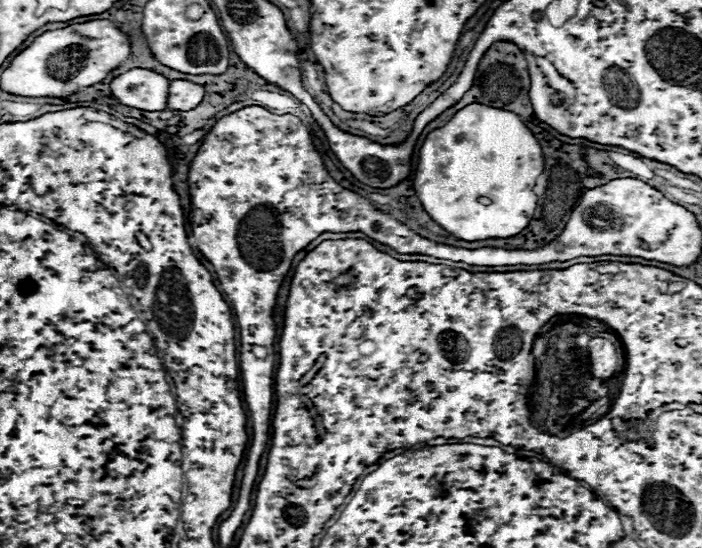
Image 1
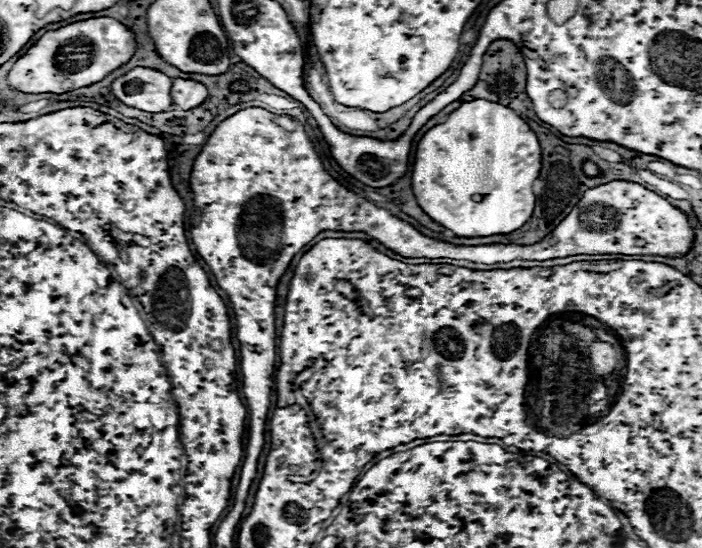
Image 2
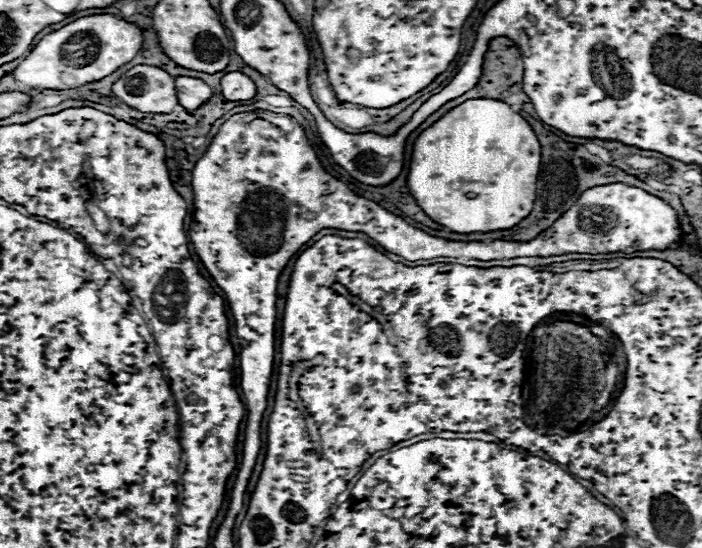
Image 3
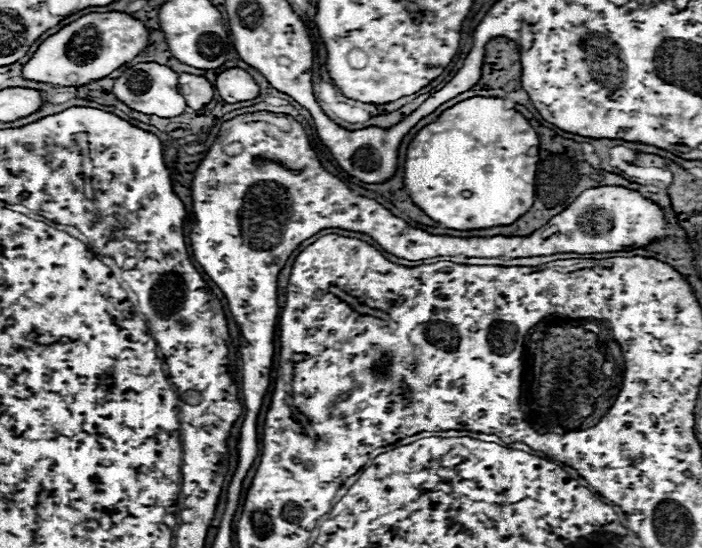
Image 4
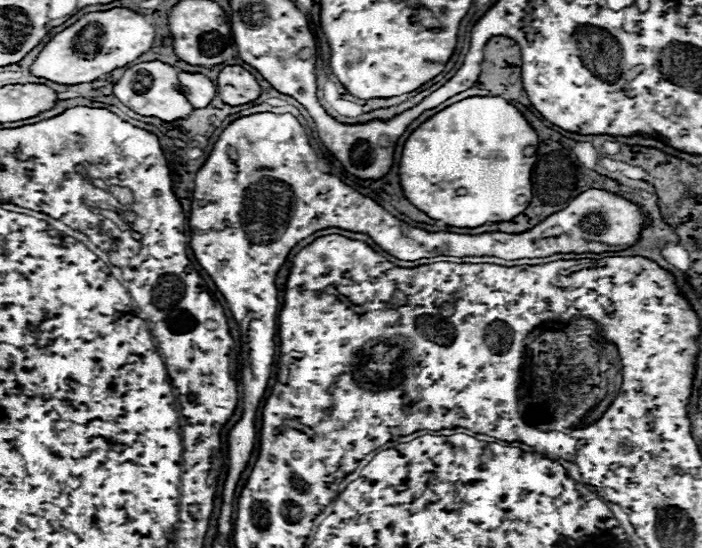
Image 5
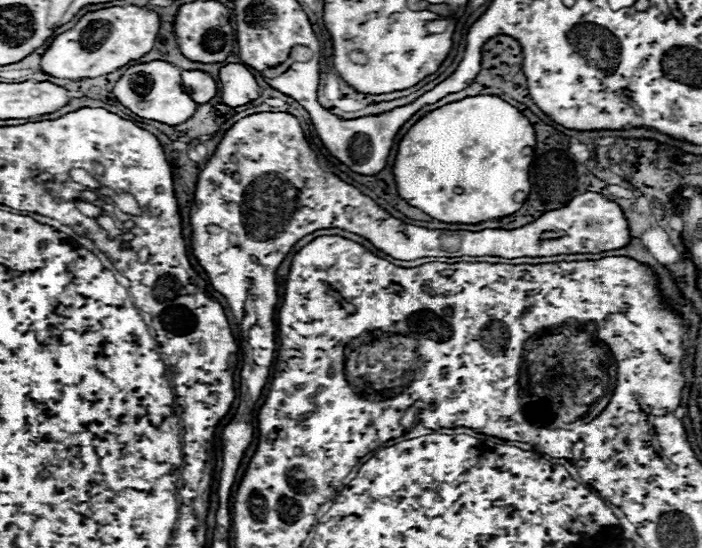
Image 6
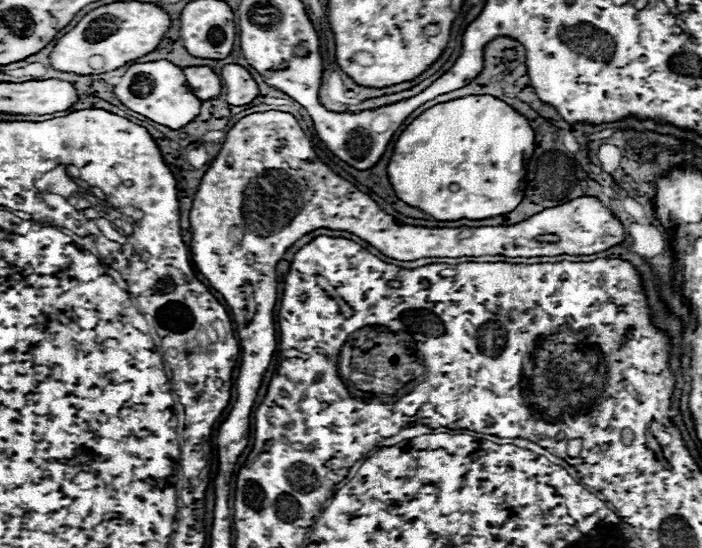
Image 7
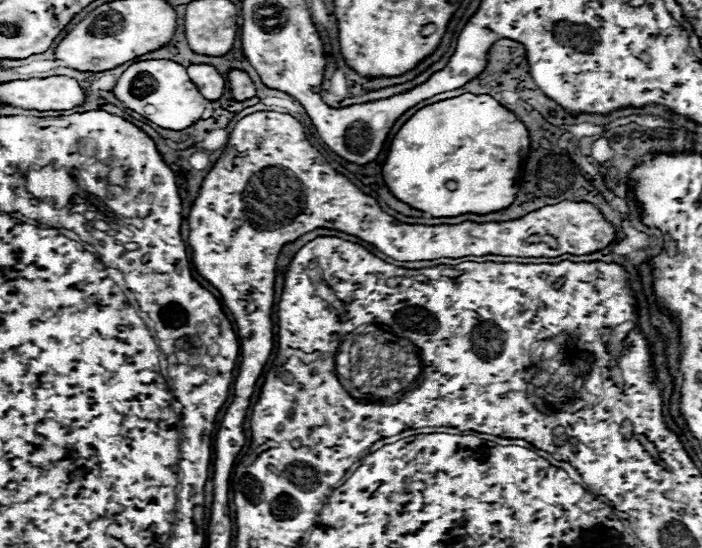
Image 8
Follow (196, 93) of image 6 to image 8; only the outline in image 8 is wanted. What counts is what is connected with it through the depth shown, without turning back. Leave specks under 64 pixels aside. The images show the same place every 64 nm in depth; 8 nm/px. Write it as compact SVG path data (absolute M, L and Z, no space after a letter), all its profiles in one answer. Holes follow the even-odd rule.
M192 64L186 70L188 70L188 78L192 78L192 82L196 82L196 88L200 90L200 94L204 94L206 100L222 98L224 88L226 88L226 80L214 66Z

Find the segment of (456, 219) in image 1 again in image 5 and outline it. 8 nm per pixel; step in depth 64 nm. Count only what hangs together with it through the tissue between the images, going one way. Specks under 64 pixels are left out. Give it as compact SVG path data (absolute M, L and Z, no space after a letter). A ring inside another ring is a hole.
M470 96L444 108L410 134L400 158L400 184L404 196L418 210L448 226L476 228L488 222L510 222L532 200L530 178L536 162L536 146L538 136L520 110L500 96Z

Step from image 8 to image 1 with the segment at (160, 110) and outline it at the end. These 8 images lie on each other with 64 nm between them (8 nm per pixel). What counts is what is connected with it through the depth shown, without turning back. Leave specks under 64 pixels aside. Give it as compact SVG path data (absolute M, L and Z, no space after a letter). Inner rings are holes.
M132 68L110 82L110 90L120 104L148 112L166 110L168 88L168 78L146 68Z

